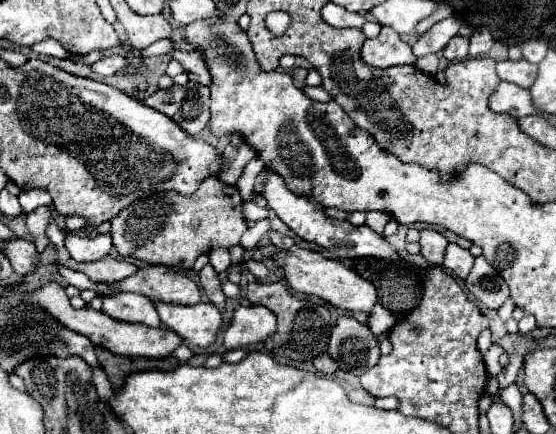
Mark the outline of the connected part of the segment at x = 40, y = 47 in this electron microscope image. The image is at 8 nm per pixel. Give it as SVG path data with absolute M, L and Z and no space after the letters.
M43 40L41 44L33 44L31 50L35 54L43 54L43 56L55 56L55 58L67 58L69 54L57 44L57 40Z

